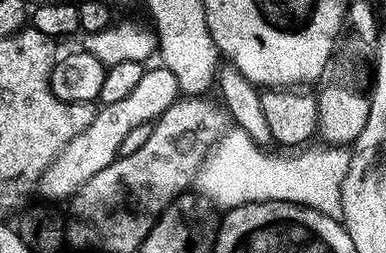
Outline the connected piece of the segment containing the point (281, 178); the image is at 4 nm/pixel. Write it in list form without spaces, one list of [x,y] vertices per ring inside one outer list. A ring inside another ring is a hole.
[[[233,127],[224,139],[212,149],[206,162],[200,167],[198,189],[208,200],[213,200],[220,210],[237,208],[243,204],[257,204],[267,200],[281,200],[287,204],[302,204],[305,208],[313,208],[315,212],[326,214],[330,218],[340,220],[342,217],[342,184],[348,173],[349,153],[340,146],[319,146],[301,151],[301,156],[267,156],[265,149],[255,144],[250,135],[242,129]]]

